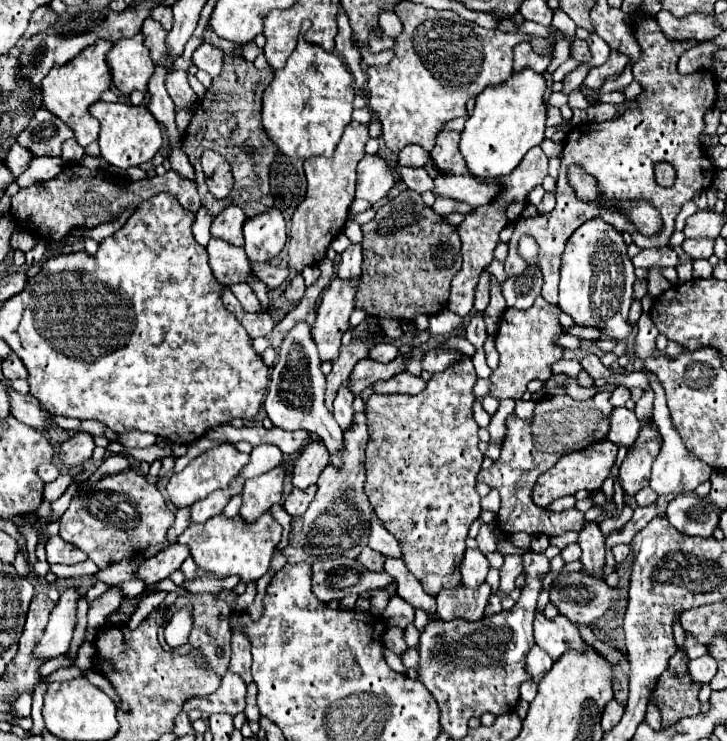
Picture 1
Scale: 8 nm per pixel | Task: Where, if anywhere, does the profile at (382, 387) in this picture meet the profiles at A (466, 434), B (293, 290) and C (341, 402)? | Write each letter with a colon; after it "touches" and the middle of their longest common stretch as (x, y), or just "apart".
A: touches (401, 393)
B: apart
C: apart

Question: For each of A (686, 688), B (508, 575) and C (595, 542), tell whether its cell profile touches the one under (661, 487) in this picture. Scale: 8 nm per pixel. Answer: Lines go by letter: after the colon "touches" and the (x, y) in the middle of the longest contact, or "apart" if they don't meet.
A: apart
B: apart
C: apart

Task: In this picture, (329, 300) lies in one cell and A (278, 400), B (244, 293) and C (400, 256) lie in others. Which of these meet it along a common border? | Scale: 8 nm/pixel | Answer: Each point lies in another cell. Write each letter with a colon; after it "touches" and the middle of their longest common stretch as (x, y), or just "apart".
A: touches (315, 344)
B: apart
C: touches (357, 291)

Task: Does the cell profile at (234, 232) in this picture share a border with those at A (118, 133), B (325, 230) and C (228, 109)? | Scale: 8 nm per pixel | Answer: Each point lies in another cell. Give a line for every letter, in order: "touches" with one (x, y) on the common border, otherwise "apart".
A: apart
B: apart
C: touches (233, 204)

